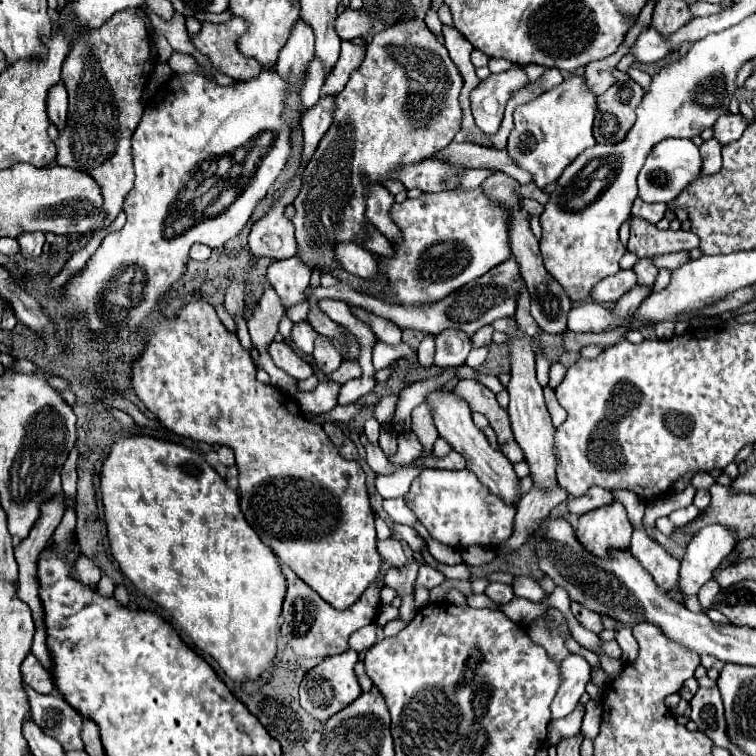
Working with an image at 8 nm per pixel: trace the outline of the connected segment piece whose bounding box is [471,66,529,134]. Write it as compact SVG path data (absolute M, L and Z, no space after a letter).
M513 66L503 74L491 74L471 92L471 110L475 124L485 134L495 134L503 120L503 110L509 98L529 84L527 74Z

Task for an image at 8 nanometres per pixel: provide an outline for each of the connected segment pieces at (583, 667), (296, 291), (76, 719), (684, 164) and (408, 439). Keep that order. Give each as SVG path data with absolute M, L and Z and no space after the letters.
M569 654L569 658L561 662L561 686L551 702L553 718L565 718L577 708L579 698L589 682L589 672L589 662L577 654Z
M297 256L275 260L267 270L269 284L277 290L281 302L285 308L291 308L293 304L305 300L303 290L309 286L311 280L311 268L305 266Z
M25 684L23 688L29 698L31 716L37 726L45 734L53 736L65 750L83 750L83 740L79 736L81 714L73 710L73 706L69 706L59 692L39 694Z
M667 138L661 140L659 144L653 146L653 150L649 152L637 184L639 184L639 198L643 202L671 202L675 200L697 176L701 170L701 156L699 156L699 148L685 138Z
M407 432L407 434L399 434L399 448L397 454L391 456L389 460L393 464L409 464L413 460L417 460L423 454L423 444L419 442L419 438L415 436L415 432Z

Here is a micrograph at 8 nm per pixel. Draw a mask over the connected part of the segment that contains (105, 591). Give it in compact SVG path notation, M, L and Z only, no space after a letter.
M103 576L101 582L99 582L97 588L95 588L95 592L97 592L99 596L103 596L103 598L111 598L111 596L113 596L113 590L115 590L115 586L113 586L113 582L111 582L109 576Z

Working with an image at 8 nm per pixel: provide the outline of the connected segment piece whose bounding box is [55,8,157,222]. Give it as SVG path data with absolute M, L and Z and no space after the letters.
M129 8L113 14L97 30L67 26L67 40L69 52L61 80L69 92L69 116L65 132L55 142L57 164L83 170L95 178L105 198L107 222L113 222L135 180L131 134L143 114L141 92L157 66L155 56L151 56L151 36L137 8Z

